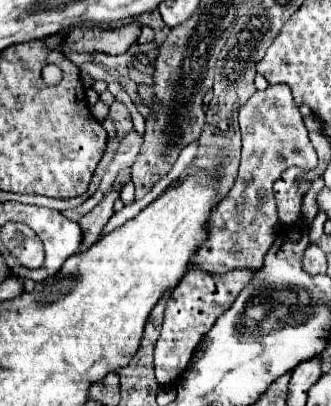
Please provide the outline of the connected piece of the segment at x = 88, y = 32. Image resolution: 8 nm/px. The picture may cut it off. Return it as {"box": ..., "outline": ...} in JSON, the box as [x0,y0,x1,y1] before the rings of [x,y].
{"box":[64,21,142,55],"outline":[[[138,21],[128,23],[120,29],[108,29],[108,31],[98,27],[74,27],[70,33],[66,33],[64,41],[74,51],[86,51],[86,53],[102,51],[108,55],[120,55],[120,53],[126,53],[130,45],[136,43],[140,29],[142,27]]]}

